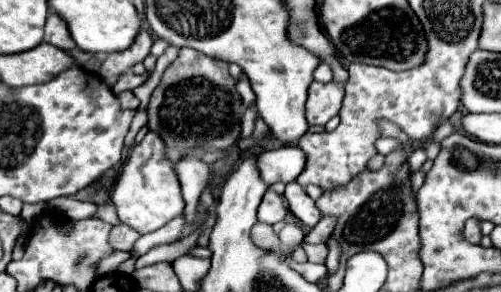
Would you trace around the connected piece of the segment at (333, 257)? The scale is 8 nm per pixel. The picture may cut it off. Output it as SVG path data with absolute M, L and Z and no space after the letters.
M330 239L328 241L328 247L330 247L330 253L328 253L328 259L326 259L326 267L328 267L328 273L332 275L336 269L338 269L338 261L340 261L340 249L336 247L336 243Z

